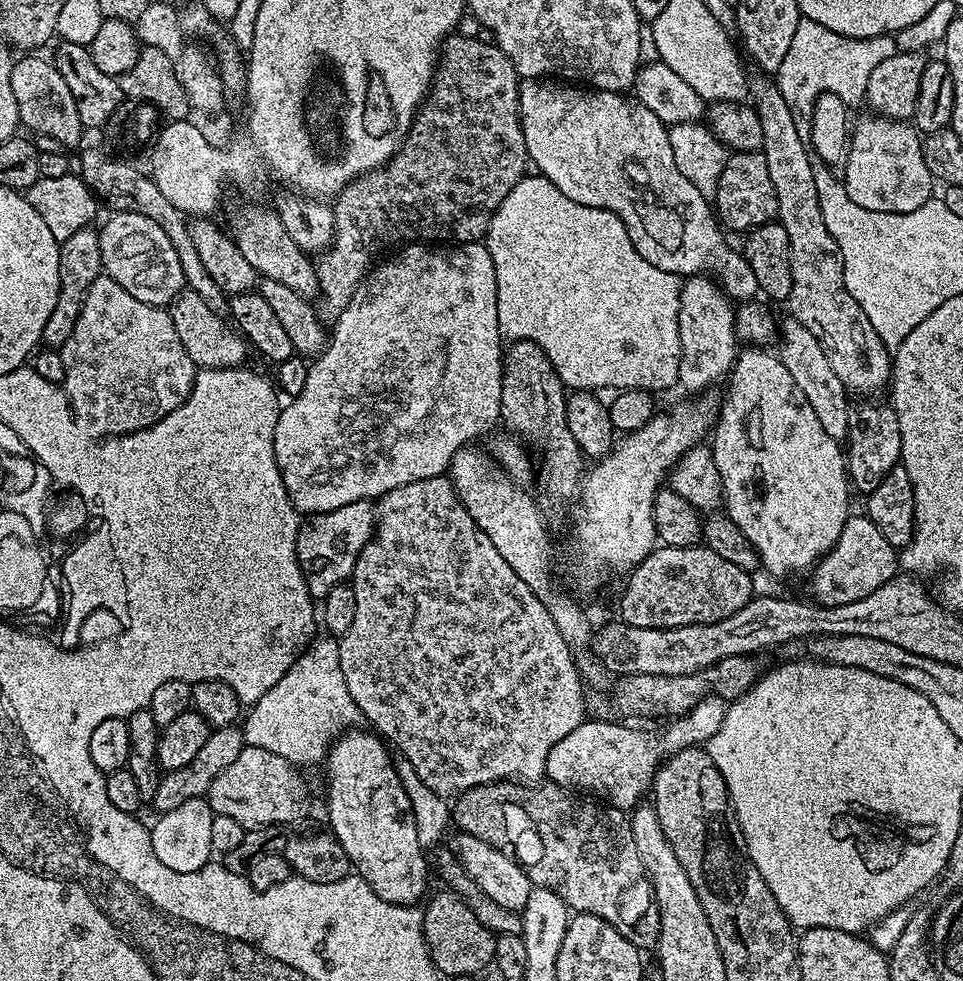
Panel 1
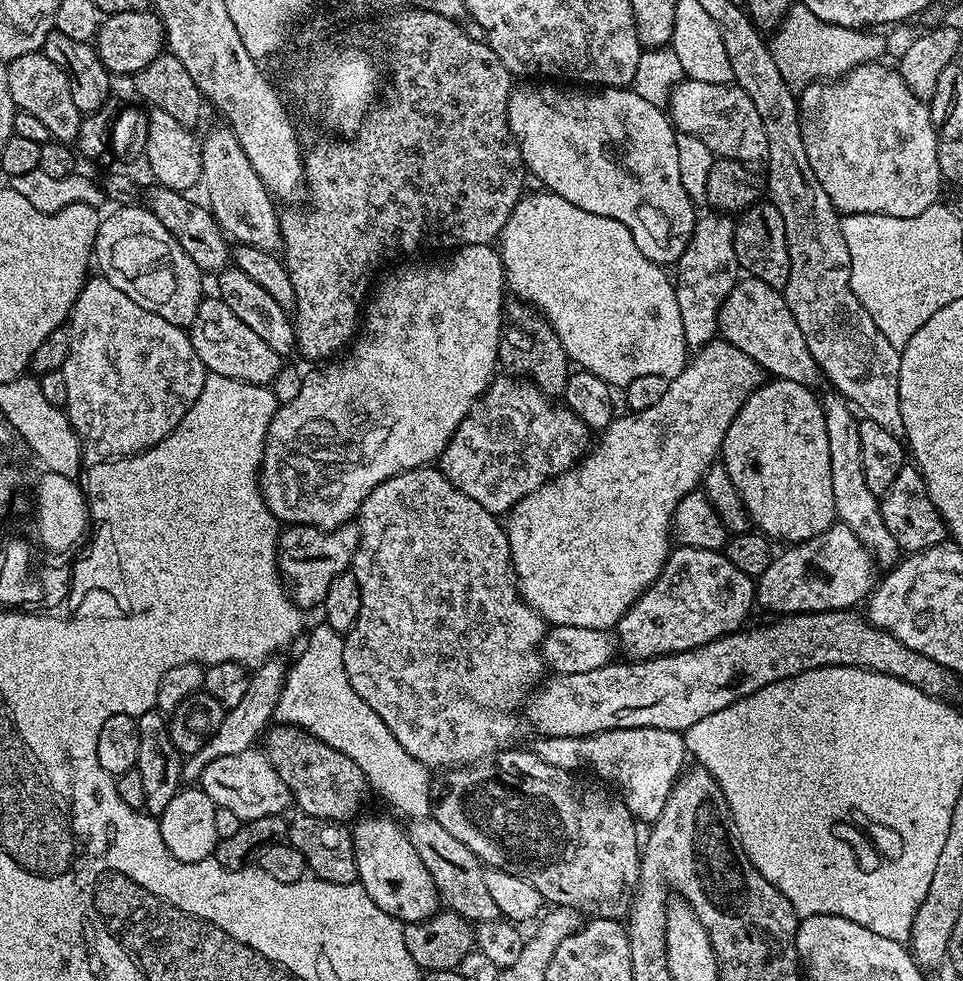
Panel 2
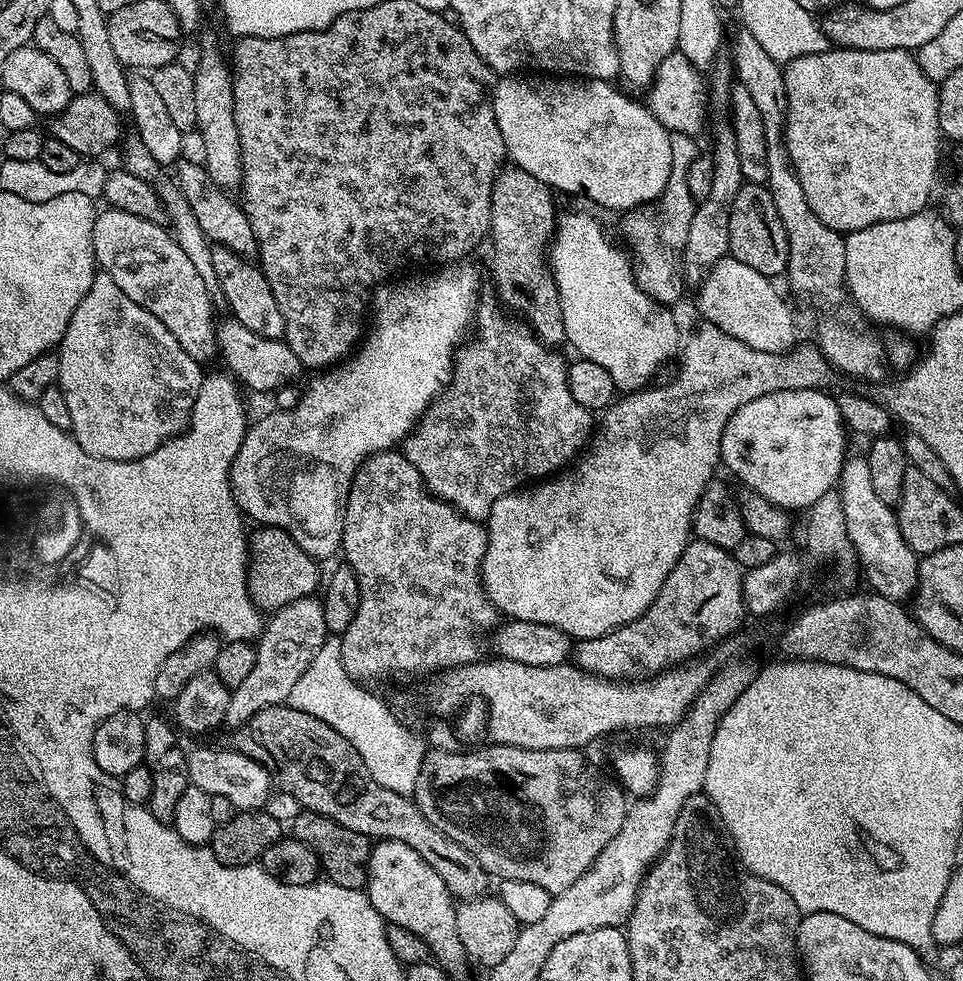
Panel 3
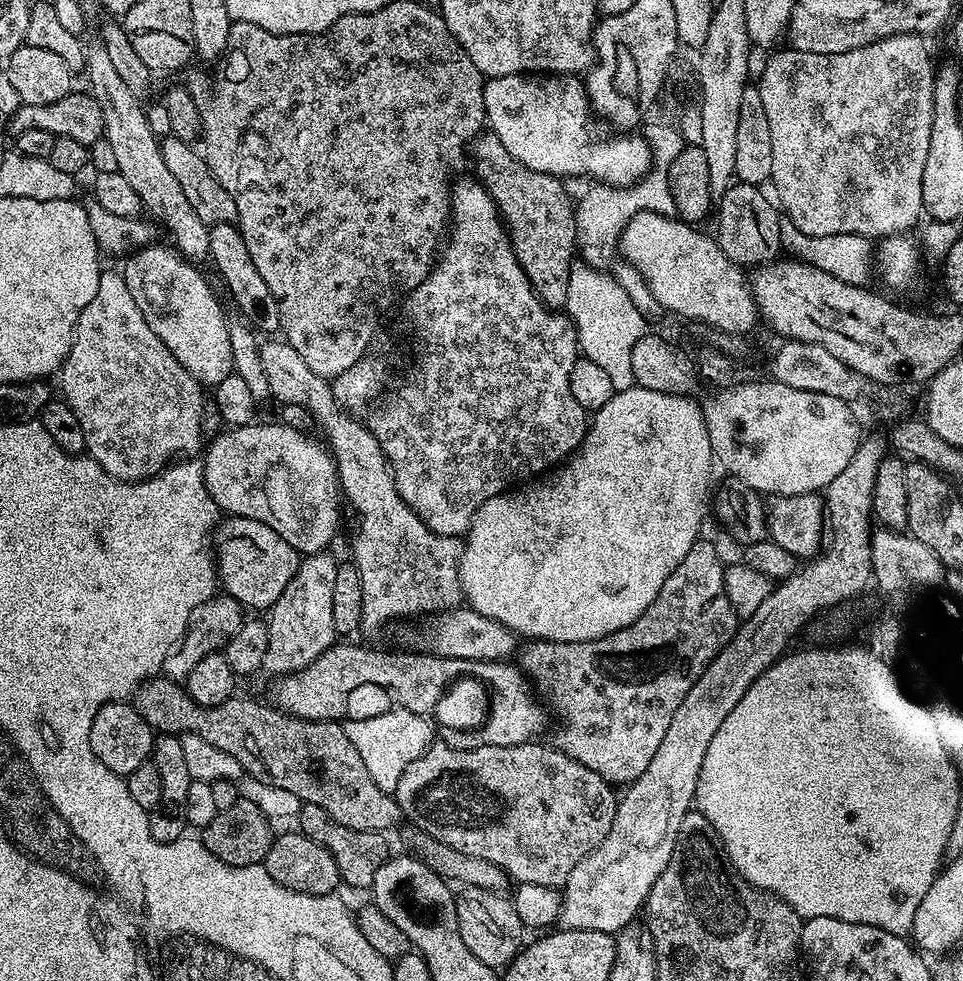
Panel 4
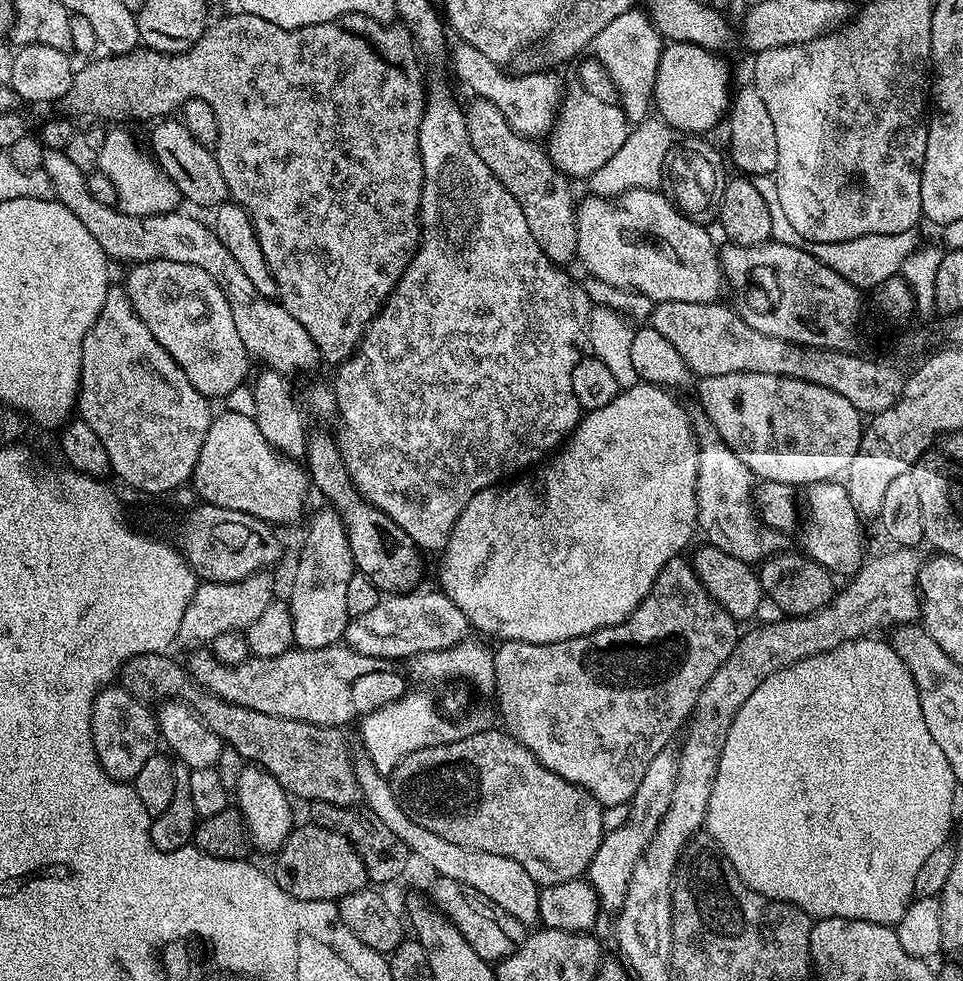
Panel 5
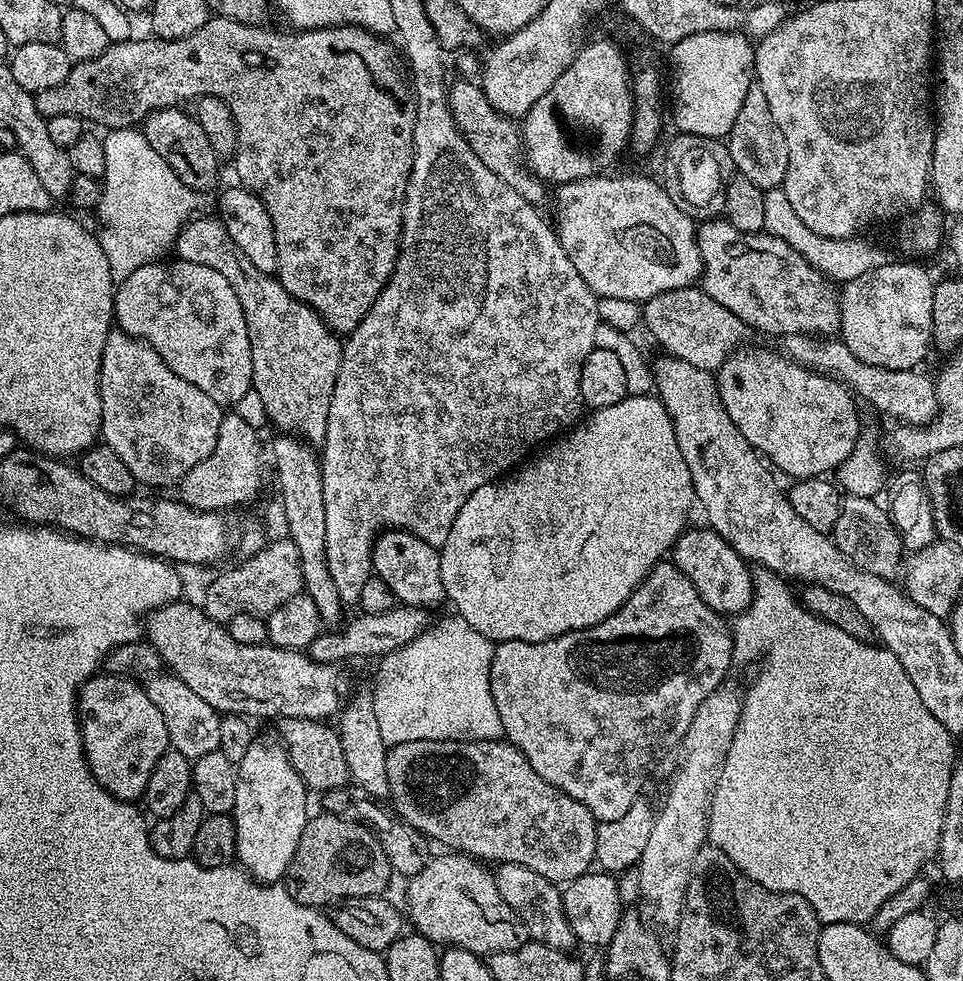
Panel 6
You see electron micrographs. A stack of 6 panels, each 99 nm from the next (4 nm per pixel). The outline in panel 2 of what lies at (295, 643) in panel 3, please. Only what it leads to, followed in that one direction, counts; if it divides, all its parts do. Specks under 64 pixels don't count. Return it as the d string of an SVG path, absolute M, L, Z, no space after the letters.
M271 658L265 661L249 675L246 695L239 700L238 706L227 709L222 718L222 726L218 726L218 730L212 735L210 742L206 742L206 746L202 746L202 750L198 750L193 756L185 759L185 781L199 781L202 770L206 770L206 766L210 766L210 762L214 762L214 758L226 758L230 754L242 754L261 739L262 733L273 723L285 677L286 664L283 664L280 658Z

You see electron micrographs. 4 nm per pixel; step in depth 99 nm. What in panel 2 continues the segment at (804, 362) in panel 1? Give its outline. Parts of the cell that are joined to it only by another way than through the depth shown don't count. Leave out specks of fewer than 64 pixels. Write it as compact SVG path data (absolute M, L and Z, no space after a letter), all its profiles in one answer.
M828 390L822 396L824 417L826 418L826 436L830 438L830 486L834 486L836 520L850 526L858 534L858 542L866 546L873 561L880 566L892 566L901 559L902 553L894 534L886 530L882 522L880 500L866 486L866 474L862 471L862 441L858 435L860 420L851 404L835 390Z

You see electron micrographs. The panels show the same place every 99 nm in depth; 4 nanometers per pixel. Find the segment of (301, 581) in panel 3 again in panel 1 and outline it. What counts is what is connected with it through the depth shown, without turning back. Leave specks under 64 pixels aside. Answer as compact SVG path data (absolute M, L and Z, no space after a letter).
M367 500L350 502L338 510L309 515L298 530L296 557L306 578L308 593L313 601L323 601L334 586L345 583L351 577L358 562L358 554L369 544L376 526L376 509Z

